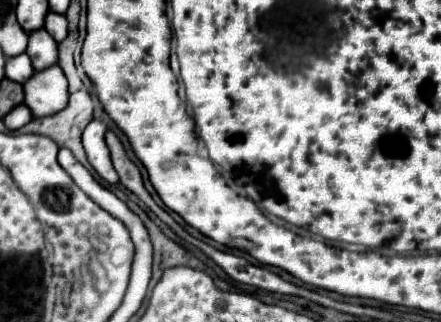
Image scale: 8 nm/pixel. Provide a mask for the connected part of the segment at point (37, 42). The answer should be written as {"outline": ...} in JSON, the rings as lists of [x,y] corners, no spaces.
{"outline":[[[44,28],[34,30],[30,32],[26,54],[30,56],[34,70],[44,70],[58,62],[58,42]]]}

